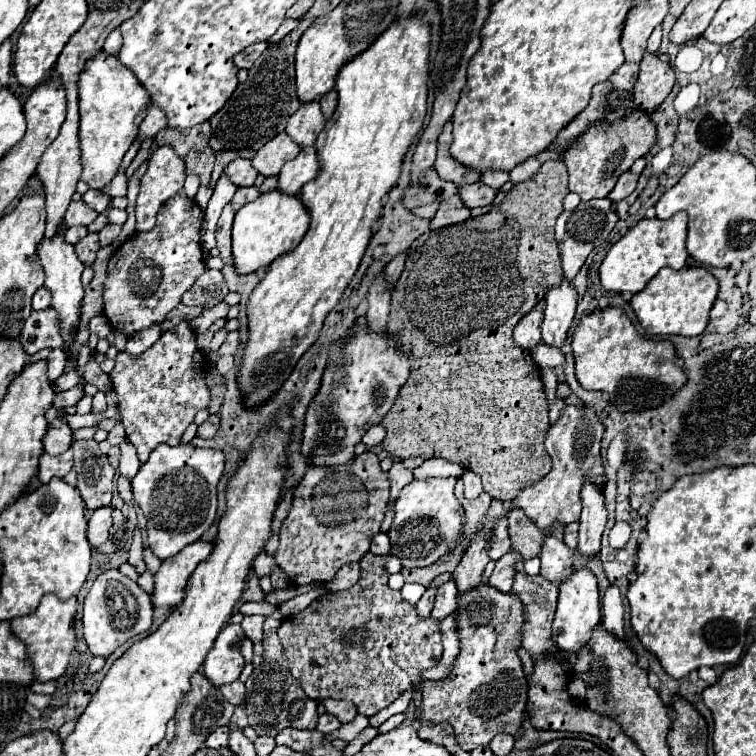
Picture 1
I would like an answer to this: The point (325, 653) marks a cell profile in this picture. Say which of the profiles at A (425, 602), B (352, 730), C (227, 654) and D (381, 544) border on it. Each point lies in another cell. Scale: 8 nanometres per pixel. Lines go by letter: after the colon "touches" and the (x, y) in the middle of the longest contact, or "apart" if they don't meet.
A: touches (418, 615)
B: touches (363, 714)
C: apart
D: touches (376, 554)

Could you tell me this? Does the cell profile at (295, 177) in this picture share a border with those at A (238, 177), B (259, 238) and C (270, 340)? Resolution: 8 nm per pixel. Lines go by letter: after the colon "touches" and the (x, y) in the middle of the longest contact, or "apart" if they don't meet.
A: apart
B: touches (287, 192)
C: touches (317, 172)

